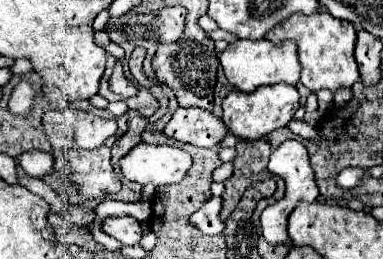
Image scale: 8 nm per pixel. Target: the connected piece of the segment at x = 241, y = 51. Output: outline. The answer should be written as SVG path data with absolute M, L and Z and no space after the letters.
M266 38L250 42L250 40L236 40L228 44L228 48L220 54L220 64L226 74L226 80L240 92L254 92L258 86L288 82L296 84L300 80L300 62L294 42L274 44Z

